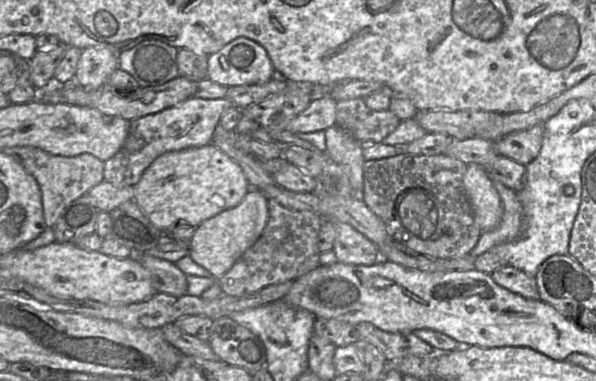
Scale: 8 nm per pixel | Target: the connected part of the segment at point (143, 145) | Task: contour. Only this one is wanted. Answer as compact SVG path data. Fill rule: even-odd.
M190 97L170 108L130 121L129 134L124 145L104 162L103 180L116 187L134 186L144 171L162 154L211 143L221 115L232 106L233 103L227 98Z

